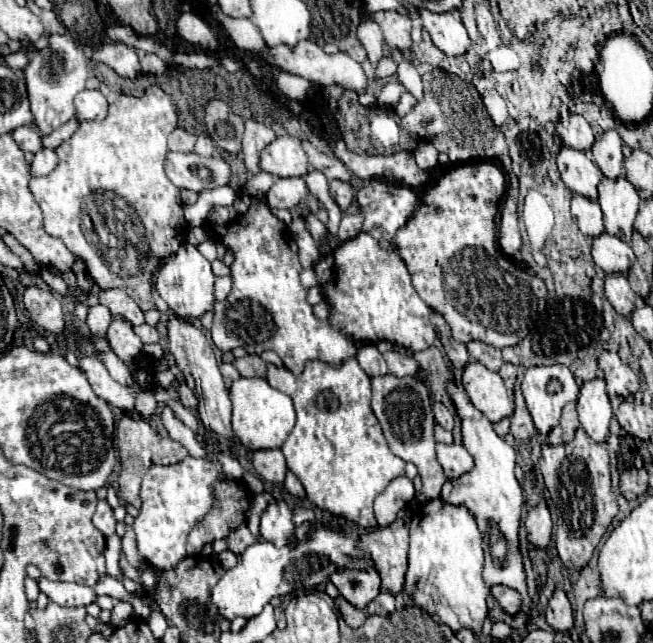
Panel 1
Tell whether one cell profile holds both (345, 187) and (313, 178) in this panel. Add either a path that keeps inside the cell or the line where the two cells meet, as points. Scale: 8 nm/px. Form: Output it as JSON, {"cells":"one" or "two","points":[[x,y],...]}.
{"cells":"two","points":[[329,181],[329,194],[331,195],[331,198],[333,198],[333,200],[335,200],[335,202],[339,205],[339,208],[343,212]]}

